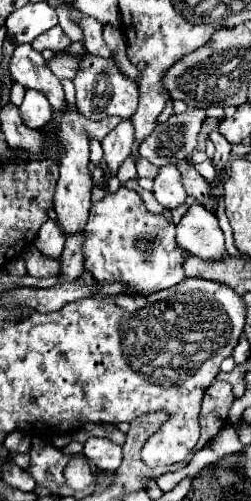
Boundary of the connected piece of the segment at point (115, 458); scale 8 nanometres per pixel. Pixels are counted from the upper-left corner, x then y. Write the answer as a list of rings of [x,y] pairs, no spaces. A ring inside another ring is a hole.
[[[103,437],[87,439],[83,455],[101,471],[115,471],[121,465],[121,447]]]

